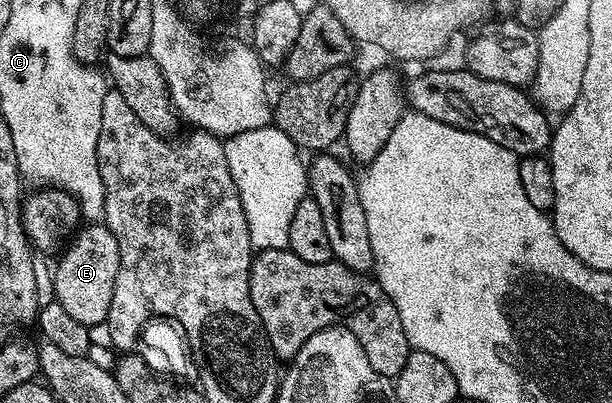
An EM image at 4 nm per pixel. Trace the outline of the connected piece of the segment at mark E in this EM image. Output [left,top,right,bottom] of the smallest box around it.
[53,223,120,328]

